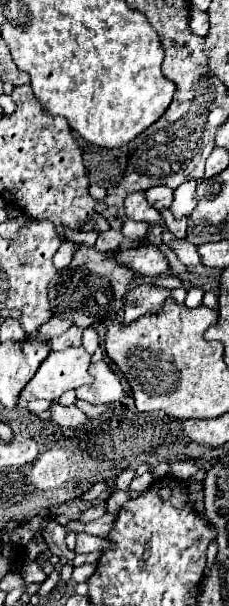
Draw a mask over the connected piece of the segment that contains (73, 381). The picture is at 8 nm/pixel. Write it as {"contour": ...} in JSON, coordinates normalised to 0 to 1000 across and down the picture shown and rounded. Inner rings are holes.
{"contour":[[[362,571],[223,581],[109,644],[92,644],[92,660],[127,663],[153,657],[197,657],[231,663],[293,644],[397,634],[406,620],[389,617],[389,601],[397,584]]]}

